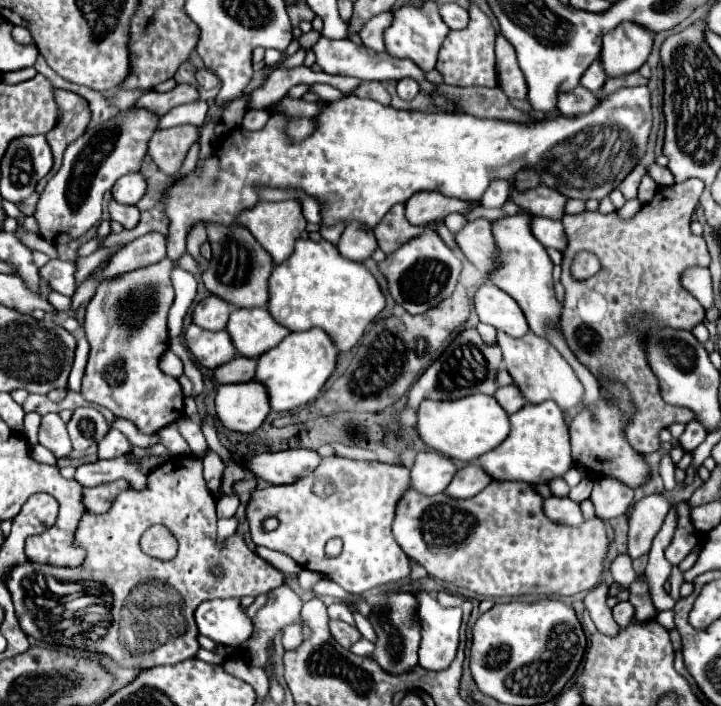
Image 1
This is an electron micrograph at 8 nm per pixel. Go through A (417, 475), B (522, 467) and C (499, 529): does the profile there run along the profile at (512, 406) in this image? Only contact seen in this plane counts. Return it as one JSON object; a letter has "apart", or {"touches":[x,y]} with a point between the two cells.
{"A":"apart","B":{"touches":[518,410]},"C":"apart"}

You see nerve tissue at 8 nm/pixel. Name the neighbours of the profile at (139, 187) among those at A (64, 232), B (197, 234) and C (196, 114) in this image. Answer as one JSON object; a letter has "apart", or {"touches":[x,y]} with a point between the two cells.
{"A":{"touches":[122,176]},"B":"apart","C":"apart"}

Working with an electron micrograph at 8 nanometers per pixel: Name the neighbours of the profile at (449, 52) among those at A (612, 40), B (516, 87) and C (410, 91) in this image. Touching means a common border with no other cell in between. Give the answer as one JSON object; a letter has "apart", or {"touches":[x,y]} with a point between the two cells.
{"A":"apart","B":{"touches":[496,60]},"C":"apart"}

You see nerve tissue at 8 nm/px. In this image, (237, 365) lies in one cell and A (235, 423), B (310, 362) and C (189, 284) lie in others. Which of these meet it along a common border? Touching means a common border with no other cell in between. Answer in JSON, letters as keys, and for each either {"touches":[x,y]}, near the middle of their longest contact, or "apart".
{"A":{"touches":[235,383]},"B":{"touches":[255,369]},"C":"apart"}

